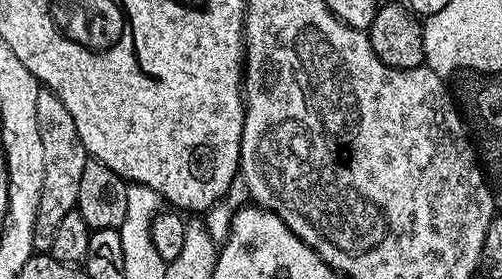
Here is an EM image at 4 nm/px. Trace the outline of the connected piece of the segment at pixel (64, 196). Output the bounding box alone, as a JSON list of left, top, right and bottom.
[32,87,88,253]

